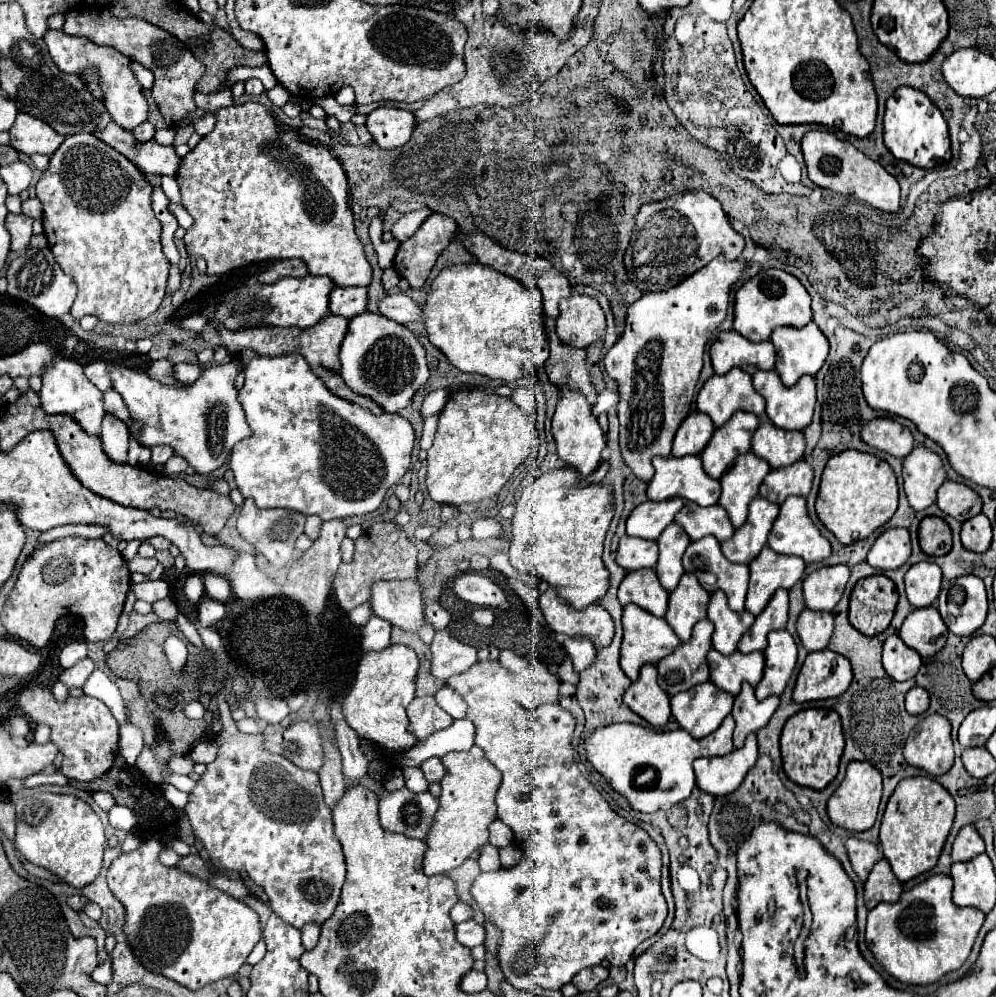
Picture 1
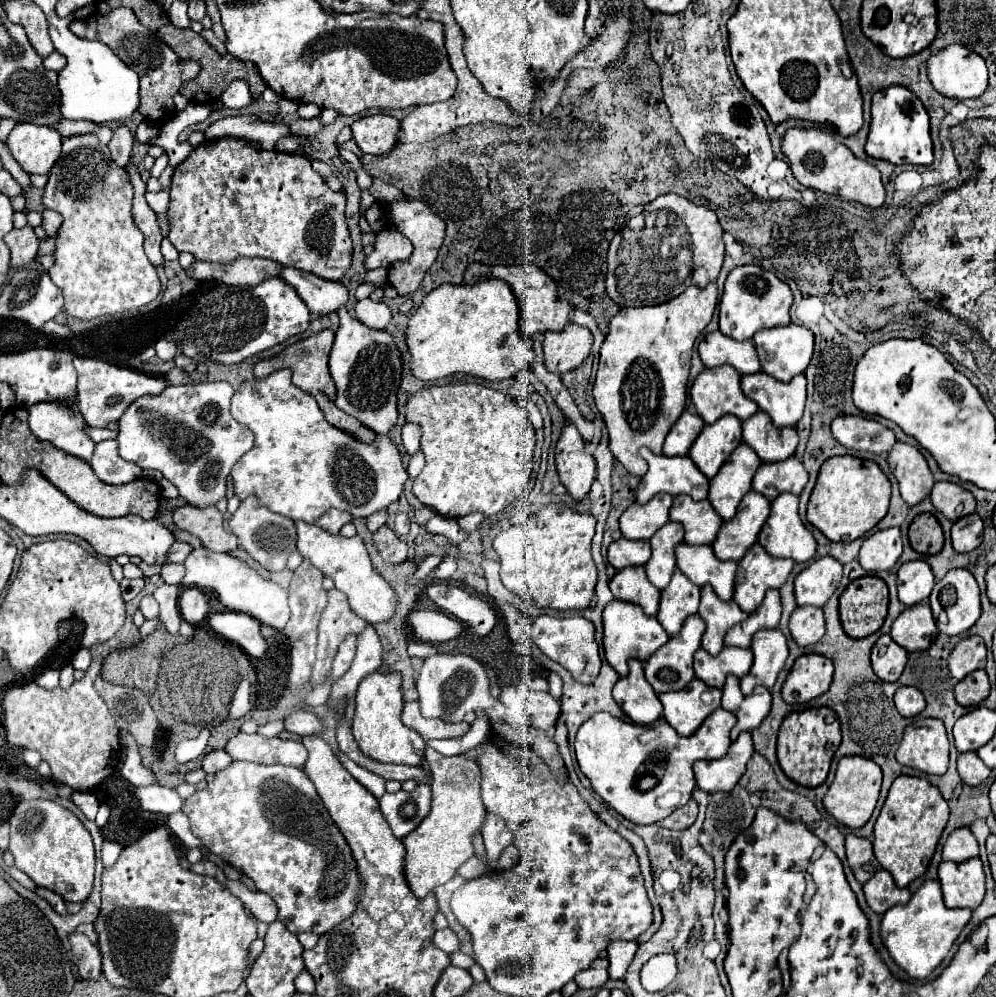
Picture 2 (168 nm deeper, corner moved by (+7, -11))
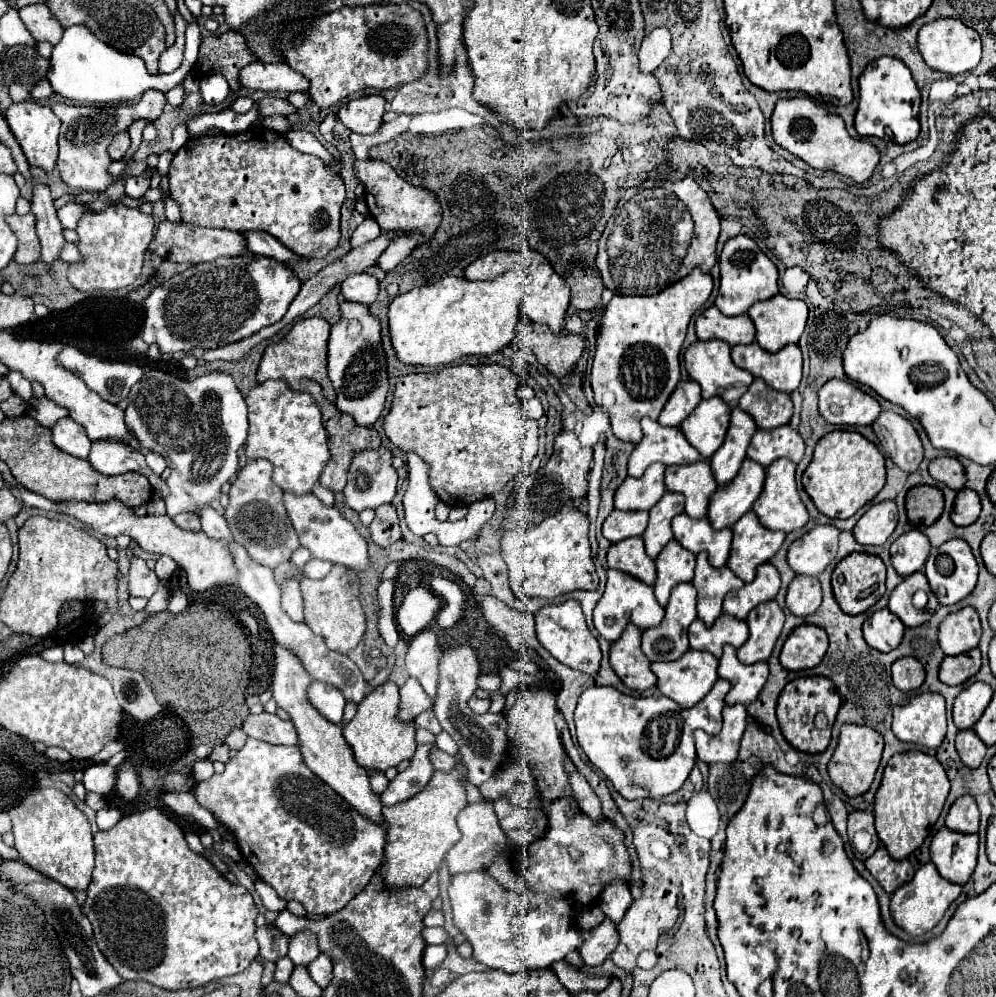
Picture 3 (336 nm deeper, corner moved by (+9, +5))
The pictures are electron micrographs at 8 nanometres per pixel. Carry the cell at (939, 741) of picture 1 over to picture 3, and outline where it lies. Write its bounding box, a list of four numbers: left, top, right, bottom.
[893,692,947,748]

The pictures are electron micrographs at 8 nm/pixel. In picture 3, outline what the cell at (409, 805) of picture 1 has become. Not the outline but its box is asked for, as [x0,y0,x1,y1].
[381,744,435,806]

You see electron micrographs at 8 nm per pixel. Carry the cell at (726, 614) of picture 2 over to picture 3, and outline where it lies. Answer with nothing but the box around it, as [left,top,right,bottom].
[693,552,743,626]

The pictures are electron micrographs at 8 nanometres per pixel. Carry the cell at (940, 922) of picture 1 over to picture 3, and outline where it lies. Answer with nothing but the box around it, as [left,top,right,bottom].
[891,864,961,936]

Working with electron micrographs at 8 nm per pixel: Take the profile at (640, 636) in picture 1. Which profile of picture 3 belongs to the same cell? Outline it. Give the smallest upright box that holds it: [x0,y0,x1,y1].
[593,568,665,642]

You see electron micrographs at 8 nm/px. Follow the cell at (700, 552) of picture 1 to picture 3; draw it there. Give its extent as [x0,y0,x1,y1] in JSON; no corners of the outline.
[673,512,731,568]

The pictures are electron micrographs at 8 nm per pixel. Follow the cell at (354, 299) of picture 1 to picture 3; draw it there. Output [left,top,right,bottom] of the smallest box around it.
[241,232,299,262]

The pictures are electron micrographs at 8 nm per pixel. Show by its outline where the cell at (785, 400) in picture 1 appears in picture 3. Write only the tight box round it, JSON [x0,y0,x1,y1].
[731,342,803,394]

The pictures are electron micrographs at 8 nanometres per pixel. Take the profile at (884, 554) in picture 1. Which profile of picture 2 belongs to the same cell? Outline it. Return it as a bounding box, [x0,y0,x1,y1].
[859,528,901,572]

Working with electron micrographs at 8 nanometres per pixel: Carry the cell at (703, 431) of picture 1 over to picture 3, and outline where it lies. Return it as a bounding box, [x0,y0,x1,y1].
[659,380,701,426]

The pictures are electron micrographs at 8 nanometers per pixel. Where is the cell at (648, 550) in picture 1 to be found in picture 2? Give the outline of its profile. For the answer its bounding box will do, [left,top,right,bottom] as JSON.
[607,538,651,570]

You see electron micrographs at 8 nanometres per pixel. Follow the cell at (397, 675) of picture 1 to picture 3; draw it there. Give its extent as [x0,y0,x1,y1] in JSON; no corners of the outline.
[343,682,417,772]

